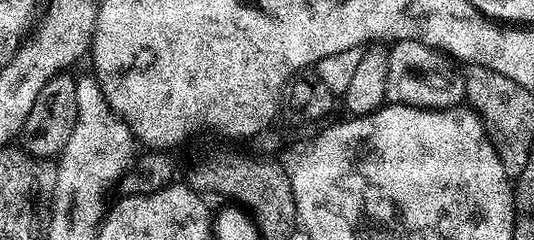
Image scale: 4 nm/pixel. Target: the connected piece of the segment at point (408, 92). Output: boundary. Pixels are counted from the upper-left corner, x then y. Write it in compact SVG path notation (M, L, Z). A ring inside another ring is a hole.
M398 40L391 45L392 48L386 54L387 73L383 77L385 82L385 94L388 104L405 104L411 108L455 108L465 103L464 76L448 68L450 60L445 53L437 52L435 48L427 48L425 44L419 44L413 40Z

